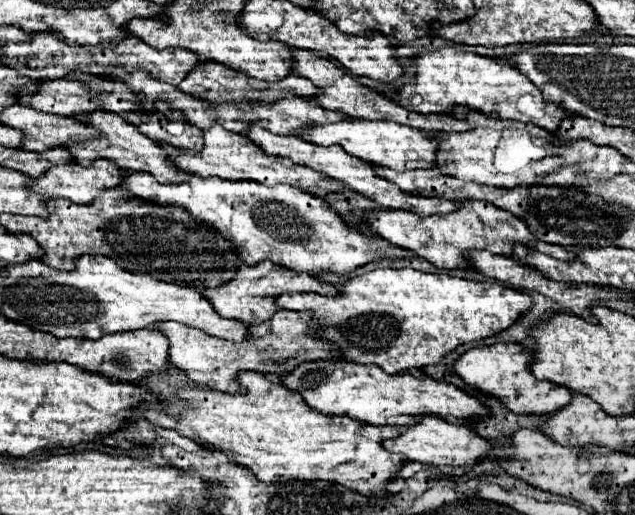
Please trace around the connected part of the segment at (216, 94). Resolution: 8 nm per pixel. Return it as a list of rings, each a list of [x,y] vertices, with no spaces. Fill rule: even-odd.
[[[222,63],[198,65],[180,83],[180,89],[184,93],[188,93],[188,95],[198,95],[198,97],[214,101],[214,103],[224,103],[224,101],[234,101],[234,103],[244,103],[244,101],[250,101],[250,103],[276,103],[276,101],[284,99],[288,93],[292,93],[294,97],[314,97],[314,95],[320,93],[320,89],[306,77],[290,75],[290,77],[270,85],[268,81],[254,81],[252,77],[248,77],[244,73],[238,73],[238,71],[230,69],[230,67],[224,67]]]

